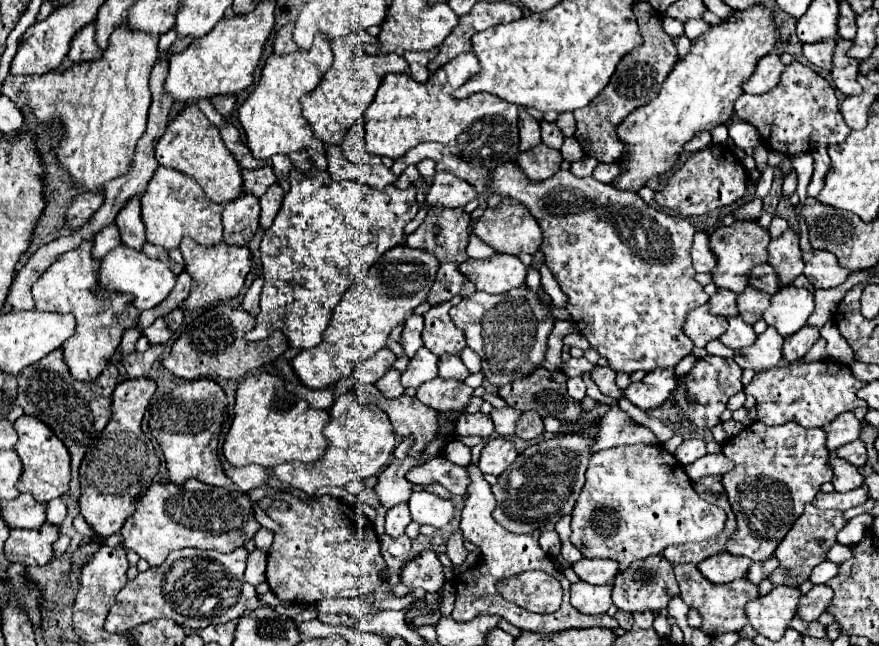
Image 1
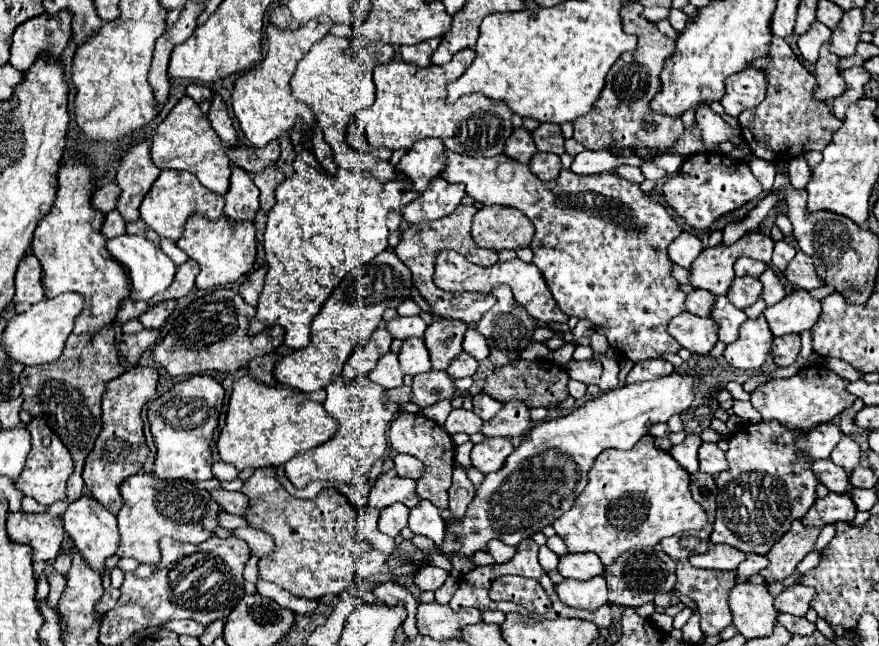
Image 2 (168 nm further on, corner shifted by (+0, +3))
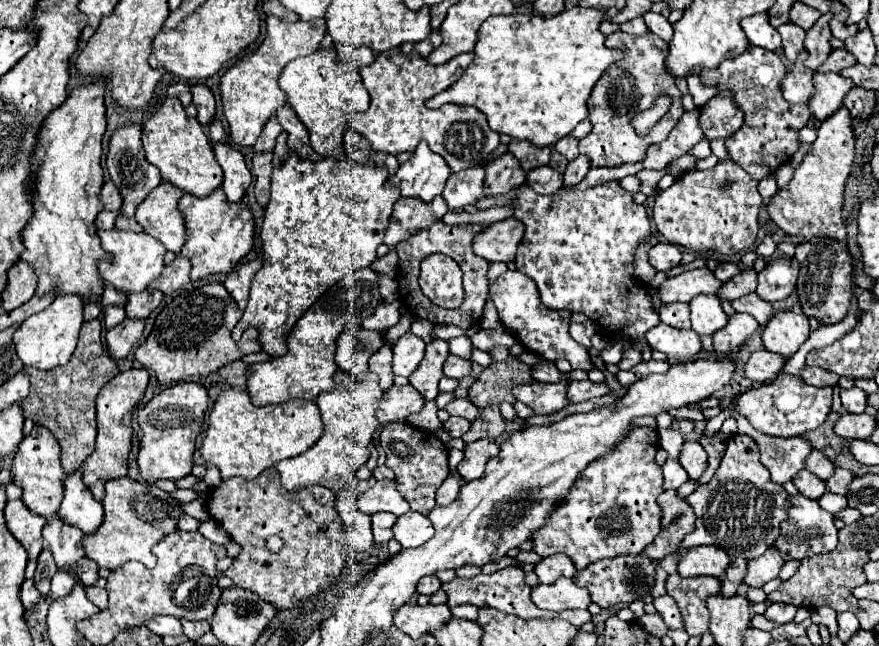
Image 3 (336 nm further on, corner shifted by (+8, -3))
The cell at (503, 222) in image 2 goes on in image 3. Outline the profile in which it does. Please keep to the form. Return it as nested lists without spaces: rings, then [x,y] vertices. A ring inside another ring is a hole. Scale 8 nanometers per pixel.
[[[510,217],[504,221],[496,221],[484,231],[480,231],[480,235],[476,235],[476,239],[472,241],[472,249],[476,255],[484,257],[490,263],[492,261],[510,263],[522,241],[522,235],[524,225],[518,219]]]

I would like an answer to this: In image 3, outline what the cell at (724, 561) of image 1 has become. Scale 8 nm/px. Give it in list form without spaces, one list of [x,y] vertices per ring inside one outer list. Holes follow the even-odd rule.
[[[714,545],[692,547],[678,563],[678,573],[682,577],[694,577],[694,575],[722,577],[724,571],[728,569],[728,563],[730,563],[730,557],[720,547],[714,547]]]

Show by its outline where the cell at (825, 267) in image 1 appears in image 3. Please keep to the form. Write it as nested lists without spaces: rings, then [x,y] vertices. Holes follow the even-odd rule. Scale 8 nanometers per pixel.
[[[776,257],[768,263],[764,271],[758,273],[756,293],[770,303],[786,299],[796,289],[796,279],[798,279],[796,259]]]

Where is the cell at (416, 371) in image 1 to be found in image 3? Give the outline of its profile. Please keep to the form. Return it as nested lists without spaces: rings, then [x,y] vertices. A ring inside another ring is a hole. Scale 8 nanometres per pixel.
[[[410,331],[404,333],[392,349],[394,351],[394,361],[392,361],[394,375],[410,377],[418,369],[418,363],[424,357],[424,349],[426,349],[426,343],[420,337],[416,337]]]

